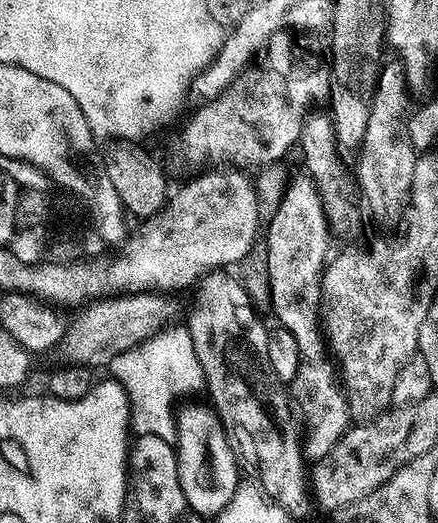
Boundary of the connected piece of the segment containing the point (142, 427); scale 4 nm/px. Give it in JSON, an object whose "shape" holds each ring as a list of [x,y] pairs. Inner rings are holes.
{"shape":[[[166,329],[159,335],[114,357],[111,378],[125,390],[130,408],[130,427],[136,435],[153,435],[170,444],[176,442],[176,412],[172,407],[176,394],[188,395],[204,387],[204,374],[194,353],[190,333],[186,329]]]}

